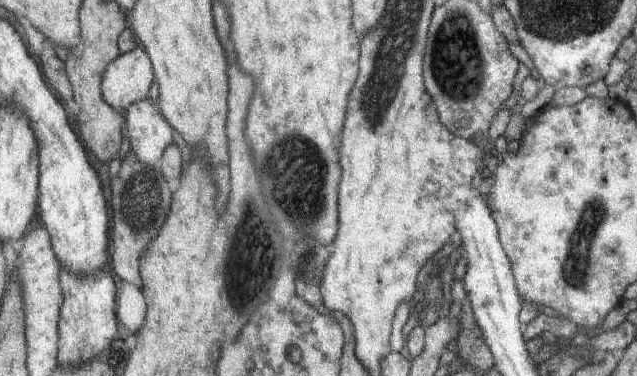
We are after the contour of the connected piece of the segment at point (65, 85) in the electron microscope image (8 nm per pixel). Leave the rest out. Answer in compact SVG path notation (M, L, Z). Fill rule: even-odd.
M47 38L41 59L46 76L49 77L54 88L58 90L61 98L66 100L75 96L75 90L68 73L68 64L59 58L57 48L55 48L56 45L55 41Z

